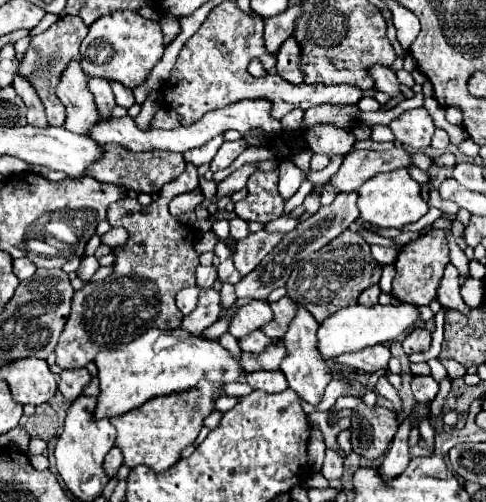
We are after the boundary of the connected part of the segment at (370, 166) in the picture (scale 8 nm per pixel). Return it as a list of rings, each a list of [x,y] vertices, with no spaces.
[[[393,147],[387,151],[351,151],[347,153],[339,173],[329,183],[339,191],[355,191],[381,171],[395,171],[411,165],[411,153],[403,147]]]

